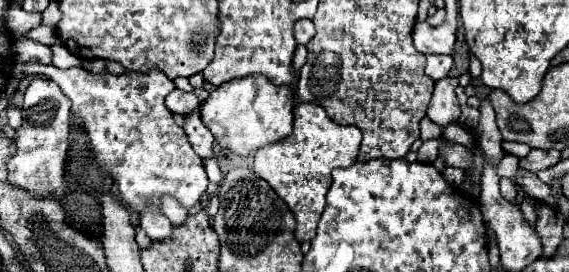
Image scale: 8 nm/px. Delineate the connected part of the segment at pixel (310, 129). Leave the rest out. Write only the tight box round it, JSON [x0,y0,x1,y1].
[255,102,361,242]

